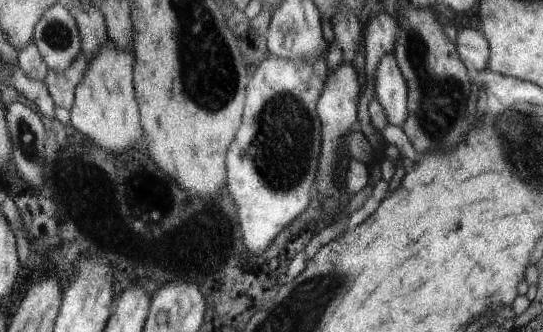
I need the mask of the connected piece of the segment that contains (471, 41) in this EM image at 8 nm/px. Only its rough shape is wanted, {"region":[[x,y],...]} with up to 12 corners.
{"region":[[459,30],[458,58],[470,74],[489,62],[489,44],[475,30]]}

